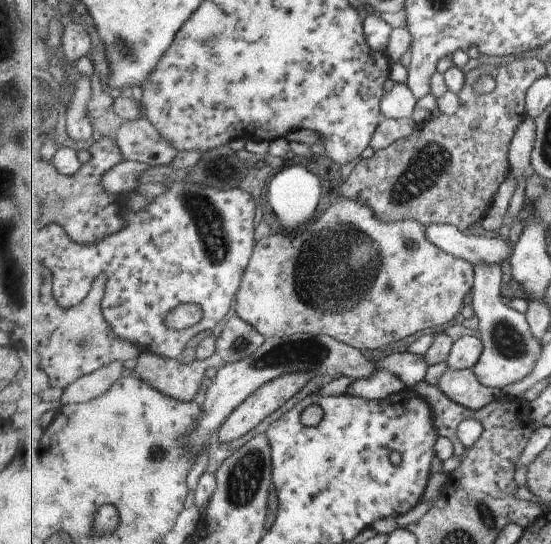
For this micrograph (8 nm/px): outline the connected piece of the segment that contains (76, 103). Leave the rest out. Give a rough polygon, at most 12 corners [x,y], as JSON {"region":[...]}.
{"region":[[81,76],[66,110],[67,136],[93,135],[87,115],[91,79]]}

